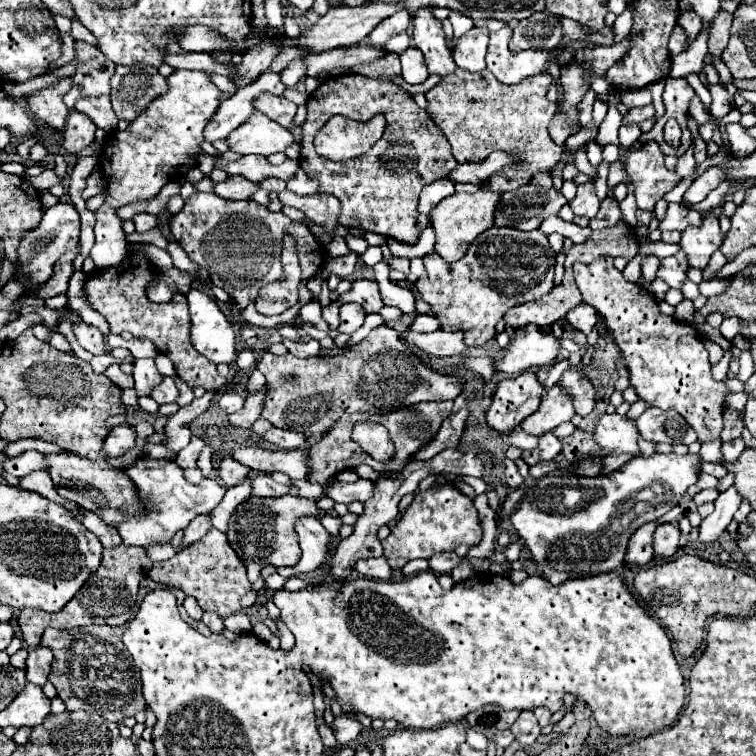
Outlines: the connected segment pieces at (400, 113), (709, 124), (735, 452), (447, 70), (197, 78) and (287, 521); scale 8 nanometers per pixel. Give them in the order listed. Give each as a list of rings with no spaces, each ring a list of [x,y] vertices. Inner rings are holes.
[[[362,75],[330,77],[308,99],[308,117],[304,121],[304,139],[300,143],[300,167],[310,179],[318,181],[320,193],[332,193],[342,203],[338,217],[346,229],[372,231],[382,237],[396,239],[406,245],[414,245],[420,237],[416,227],[418,195],[424,185],[446,177],[458,167],[452,159],[452,149],[446,135],[436,127],[432,117],[416,105],[416,101],[398,85],[384,79],[366,79]],[[376,113],[384,113],[388,127],[384,137],[358,159],[346,163],[332,163],[314,151],[312,139],[316,131],[332,117],[344,115],[350,119],[368,121]],[[414,157],[418,163],[382,163],[382,159]]]
[[[710,115],[709,120],[704,125],[700,125],[698,127],[699,133],[706,143],[707,141],[712,139],[712,136],[713,136],[712,131],[714,131],[715,129],[718,129],[719,125],[720,125],[720,119]]]
[[[734,439],[728,443],[722,443],[722,463],[732,463],[732,459],[740,457],[740,451],[744,451],[744,441],[742,439]]]
[[[428,9],[418,11],[414,17],[412,45],[424,53],[430,75],[436,73],[436,75],[444,77],[444,75],[450,75],[452,71],[456,71],[452,51],[446,45],[442,23]]]
[[[174,71],[168,77],[168,87],[168,93],[152,101],[152,105],[128,125],[128,129],[114,131],[98,155],[100,171],[108,181],[106,199],[102,207],[94,211],[96,243],[90,257],[98,269],[120,265],[128,253],[128,241],[118,209],[136,199],[154,199],[168,181],[186,175],[188,169],[198,165],[204,127],[224,99],[224,93],[202,71]]]
[[[284,495],[278,499],[270,497],[250,497],[246,503],[242,503],[236,511],[236,515],[230,519],[228,529],[228,541],[236,555],[242,559],[242,563],[248,569],[248,579],[254,583],[260,575],[260,569],[266,565],[296,565],[300,561],[300,547],[298,547],[298,535],[294,531],[296,519],[300,517],[322,517],[324,511],[318,507],[318,499],[304,499],[304,497],[292,497]]]

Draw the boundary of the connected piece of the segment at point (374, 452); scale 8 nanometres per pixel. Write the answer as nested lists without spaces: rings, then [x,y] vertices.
[[[362,421],[354,425],[354,433],[352,439],[366,451],[370,453],[374,459],[386,461],[392,457],[394,453],[394,445],[388,437],[388,431],[384,425],[372,423],[372,421]]]

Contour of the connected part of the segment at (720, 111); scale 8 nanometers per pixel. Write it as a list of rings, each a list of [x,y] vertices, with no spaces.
[[[719,84],[712,85],[712,87],[710,87],[710,93],[713,100],[710,105],[710,113],[716,115],[716,117],[724,117],[724,115],[732,109],[732,95]]]

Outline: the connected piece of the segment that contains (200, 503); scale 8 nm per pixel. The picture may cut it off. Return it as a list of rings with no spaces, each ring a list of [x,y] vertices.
[[[140,457],[132,467],[126,469],[126,475],[134,481],[138,487],[138,495],[144,503],[146,515],[144,517],[132,517],[118,525],[118,533],[122,537],[124,545],[142,545],[150,547],[152,543],[170,543],[174,533],[182,527],[188,527],[188,523],[200,515],[210,513],[224,497],[226,487],[222,487],[214,479],[202,479],[198,485],[192,485],[184,479],[180,467],[174,461],[162,461],[152,457]]]

